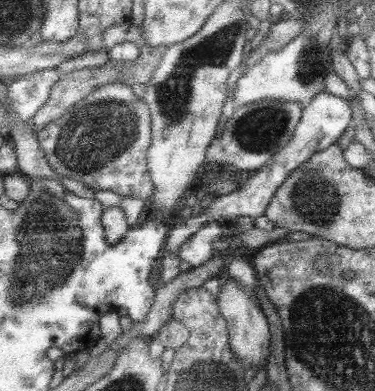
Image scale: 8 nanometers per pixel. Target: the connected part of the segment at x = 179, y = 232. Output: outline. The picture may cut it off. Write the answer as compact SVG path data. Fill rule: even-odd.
M325 91L315 94L302 107L300 119L297 121L287 144L279 148L279 151L276 151L275 155L267 160L263 166L260 166L258 170L244 176L241 185L235 191L222 195L218 194L211 200L207 208L198 212L197 216L189 217L170 226L165 249L176 253L183 241L207 223L216 221L225 224L238 216L249 216L251 219L261 216L270 198L274 195L275 189L284 181L284 178L309 159L311 155L331 146L350 125L351 109L346 100L327 94Z

